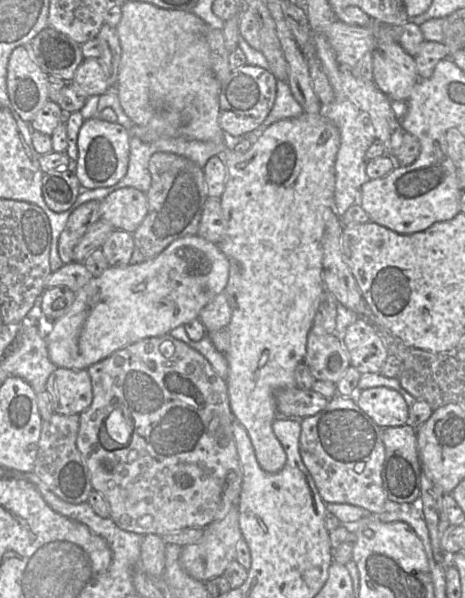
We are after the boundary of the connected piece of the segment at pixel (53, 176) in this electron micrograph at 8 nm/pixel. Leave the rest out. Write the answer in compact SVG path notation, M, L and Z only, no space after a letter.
M70 170L50 171L42 178L44 201L55 212L70 209L83 189L75 173Z

